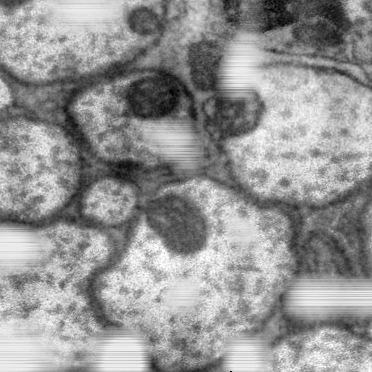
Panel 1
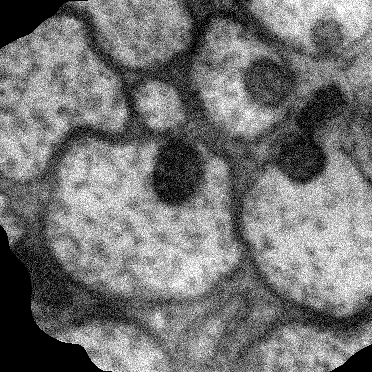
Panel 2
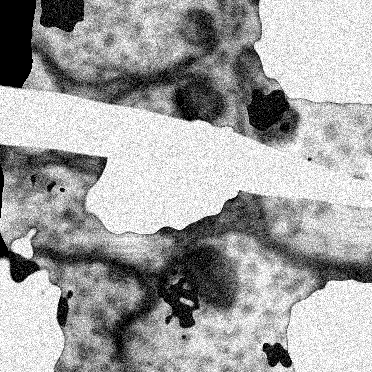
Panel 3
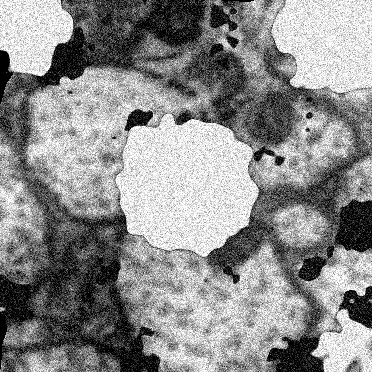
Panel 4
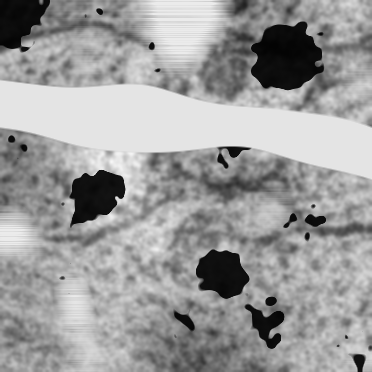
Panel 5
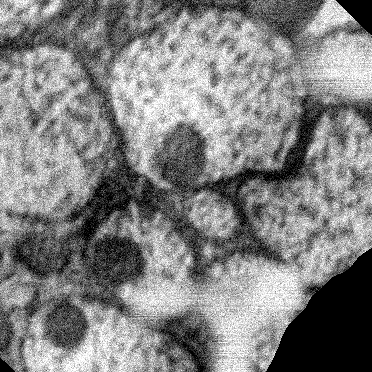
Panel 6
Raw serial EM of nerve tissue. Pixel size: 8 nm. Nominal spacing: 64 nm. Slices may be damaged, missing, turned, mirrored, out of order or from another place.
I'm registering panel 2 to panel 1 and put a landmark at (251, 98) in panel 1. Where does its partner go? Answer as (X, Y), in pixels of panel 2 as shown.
(319, 167)

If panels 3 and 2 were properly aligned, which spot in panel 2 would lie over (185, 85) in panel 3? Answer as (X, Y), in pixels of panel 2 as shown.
(273, 60)

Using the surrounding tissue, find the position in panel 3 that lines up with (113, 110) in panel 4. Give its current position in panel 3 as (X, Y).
(356, 120)

